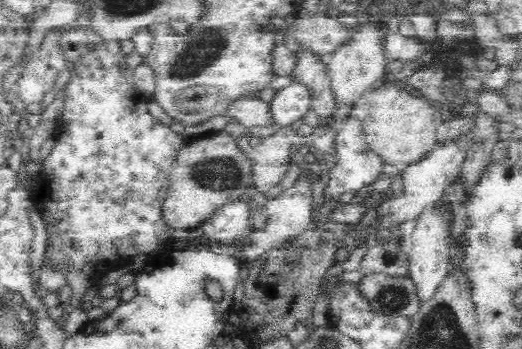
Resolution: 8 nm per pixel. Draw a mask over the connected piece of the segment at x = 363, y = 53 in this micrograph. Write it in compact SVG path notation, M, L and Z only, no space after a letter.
M365 22L354 27L355 38L351 44L341 46L331 60L326 63L326 71L330 82L332 99L340 106L355 106L361 96L375 88L386 79L385 55L382 49L383 28L375 27L373 22Z

